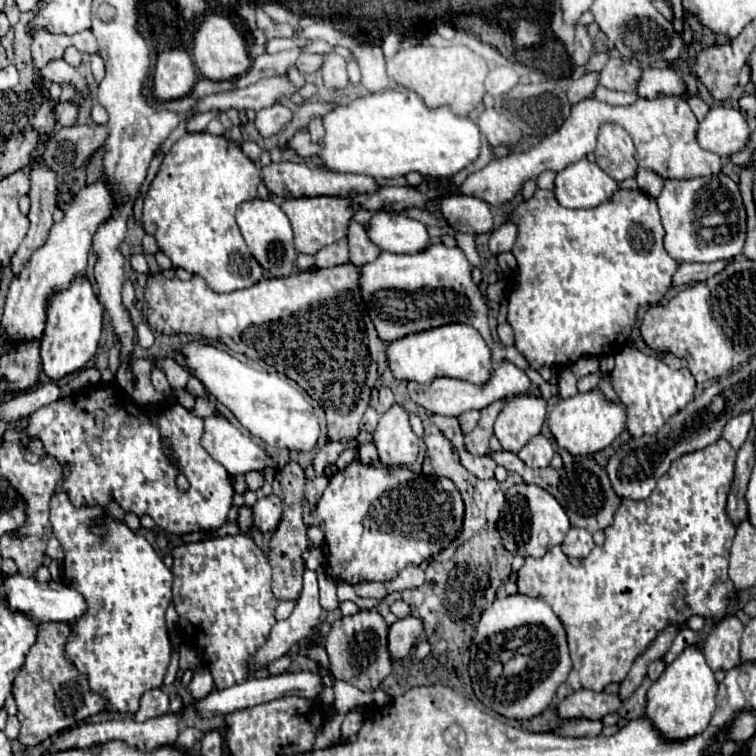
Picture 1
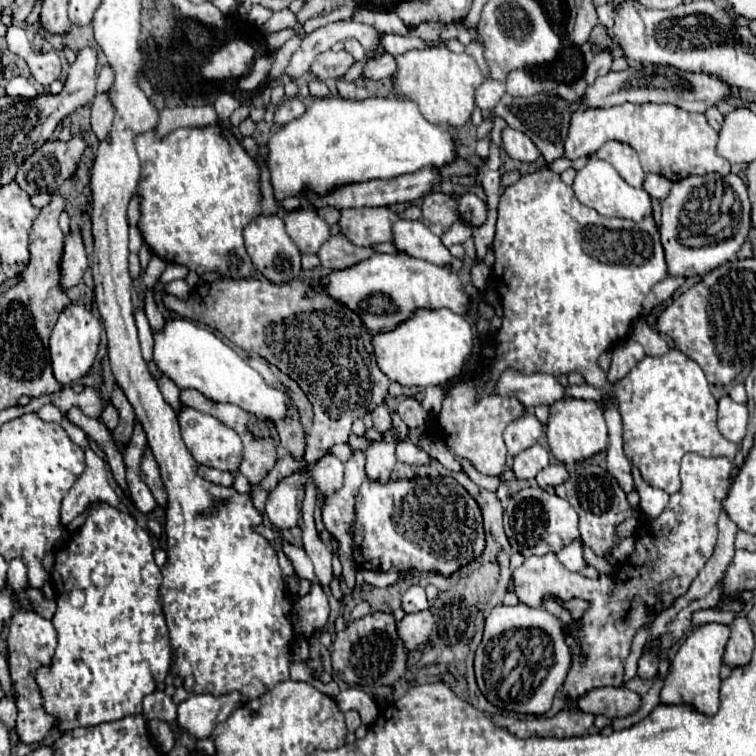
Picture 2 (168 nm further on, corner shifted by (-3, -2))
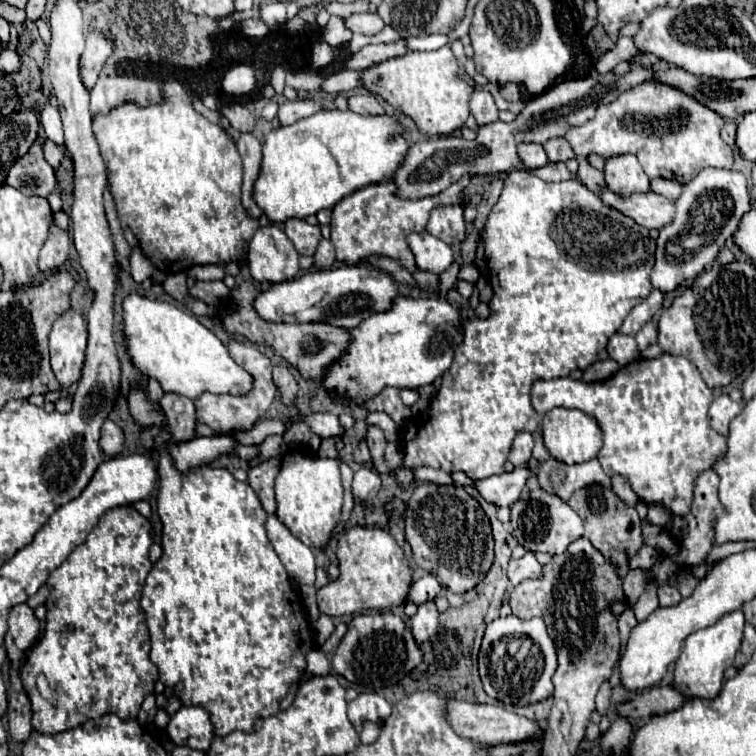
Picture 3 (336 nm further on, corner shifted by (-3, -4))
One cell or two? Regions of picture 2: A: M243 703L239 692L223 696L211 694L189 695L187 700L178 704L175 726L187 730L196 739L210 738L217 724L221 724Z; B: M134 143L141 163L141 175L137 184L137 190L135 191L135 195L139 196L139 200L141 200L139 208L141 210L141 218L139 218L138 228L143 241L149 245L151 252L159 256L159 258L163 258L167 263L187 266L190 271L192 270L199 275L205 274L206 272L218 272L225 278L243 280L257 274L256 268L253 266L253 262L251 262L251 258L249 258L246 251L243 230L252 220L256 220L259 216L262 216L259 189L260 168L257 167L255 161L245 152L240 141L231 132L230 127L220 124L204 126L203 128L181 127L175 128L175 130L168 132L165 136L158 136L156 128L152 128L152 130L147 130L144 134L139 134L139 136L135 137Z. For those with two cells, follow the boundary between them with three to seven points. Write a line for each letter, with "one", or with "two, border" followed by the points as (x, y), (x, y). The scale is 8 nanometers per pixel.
A: one
B: one

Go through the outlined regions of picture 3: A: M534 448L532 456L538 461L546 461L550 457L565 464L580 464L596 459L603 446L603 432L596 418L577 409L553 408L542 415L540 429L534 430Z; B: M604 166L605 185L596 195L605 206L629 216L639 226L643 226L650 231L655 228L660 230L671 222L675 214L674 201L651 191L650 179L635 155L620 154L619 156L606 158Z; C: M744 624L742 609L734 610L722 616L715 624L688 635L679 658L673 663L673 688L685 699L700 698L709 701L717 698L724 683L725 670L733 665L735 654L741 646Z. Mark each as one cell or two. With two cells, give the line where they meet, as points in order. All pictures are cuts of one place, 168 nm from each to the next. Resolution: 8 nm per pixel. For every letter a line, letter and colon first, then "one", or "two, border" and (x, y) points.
A: two, border (540, 428), (542, 440), (550, 456)
B: two, border (605, 185), (615, 192), (622, 194), (650, 191)
C: one

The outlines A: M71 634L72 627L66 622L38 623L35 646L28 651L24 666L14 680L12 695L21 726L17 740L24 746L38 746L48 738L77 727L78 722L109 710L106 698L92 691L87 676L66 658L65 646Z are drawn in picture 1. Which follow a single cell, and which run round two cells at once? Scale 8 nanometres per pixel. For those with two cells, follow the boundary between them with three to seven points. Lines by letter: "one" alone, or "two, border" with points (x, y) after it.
A: one

